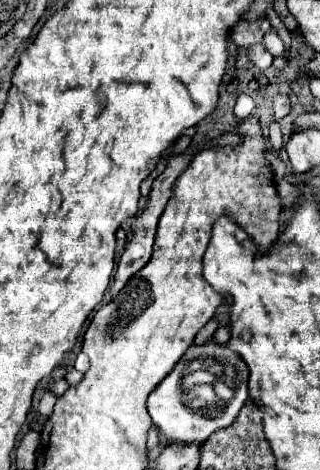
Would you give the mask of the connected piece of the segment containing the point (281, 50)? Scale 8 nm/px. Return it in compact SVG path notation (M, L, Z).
M271 30L271 32L265 36L265 48L267 48L273 56L285 56L285 52L287 52L283 40L277 36L275 30Z

